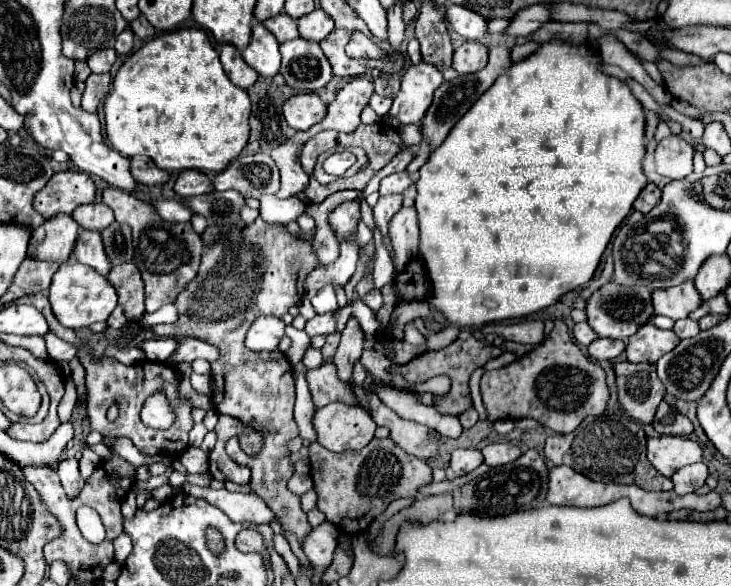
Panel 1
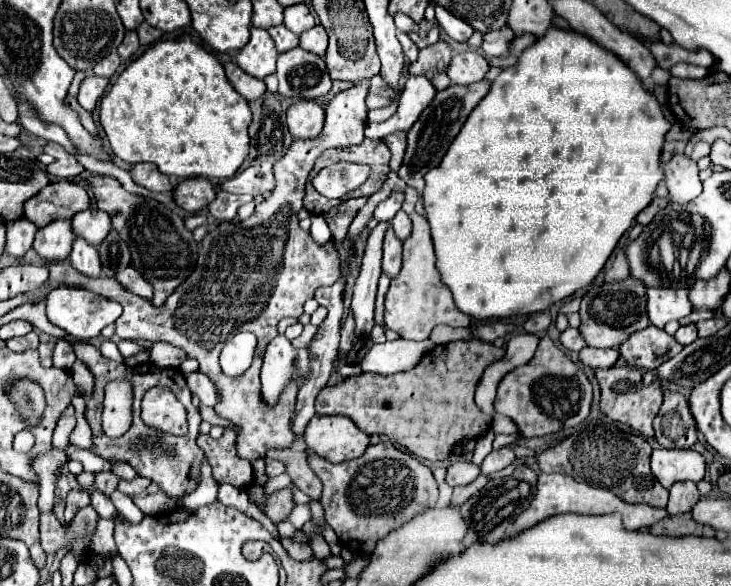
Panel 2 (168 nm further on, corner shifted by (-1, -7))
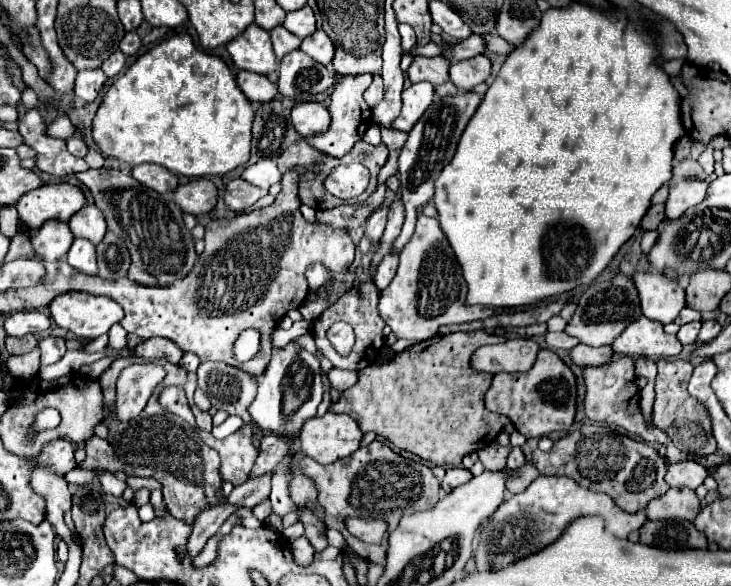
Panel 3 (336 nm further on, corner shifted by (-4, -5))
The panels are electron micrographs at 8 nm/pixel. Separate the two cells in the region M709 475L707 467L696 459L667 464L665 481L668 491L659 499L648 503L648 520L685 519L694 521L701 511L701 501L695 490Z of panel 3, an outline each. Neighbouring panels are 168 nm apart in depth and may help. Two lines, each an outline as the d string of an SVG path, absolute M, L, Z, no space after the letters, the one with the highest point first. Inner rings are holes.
M696 459L667 464L665 481L669 487L688 487L696 490L709 475L707 467L701 465Z
M669 487L662 497L648 503L645 513L648 520L685 519L693 522L701 511L700 502L691 488Z

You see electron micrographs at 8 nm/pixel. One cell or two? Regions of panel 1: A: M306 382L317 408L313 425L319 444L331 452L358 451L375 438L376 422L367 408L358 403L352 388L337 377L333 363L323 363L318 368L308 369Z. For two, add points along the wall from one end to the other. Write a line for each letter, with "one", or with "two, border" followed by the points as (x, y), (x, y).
A: two, border (357, 403), (333, 401), (317, 408)

